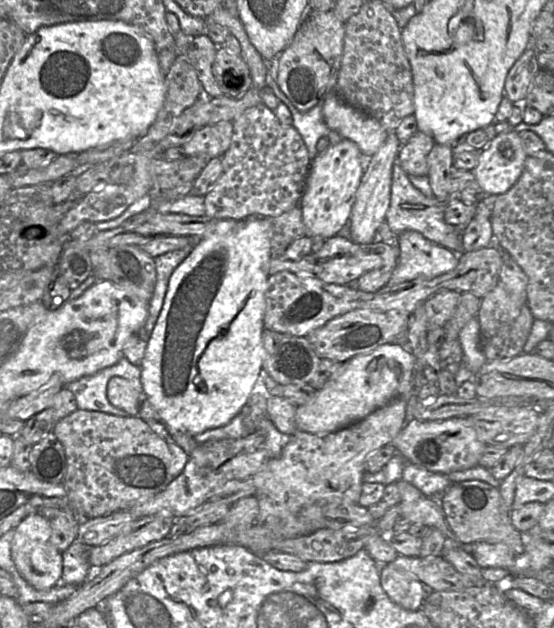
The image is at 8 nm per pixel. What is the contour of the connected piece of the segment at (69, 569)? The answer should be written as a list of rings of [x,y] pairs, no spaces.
[[[75,539],[62,554],[61,584],[80,587],[92,575],[89,553],[92,547]]]

